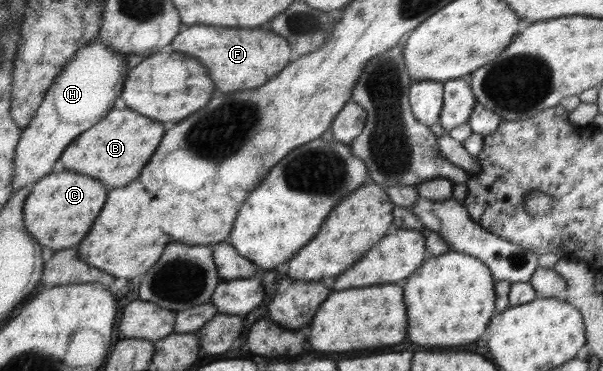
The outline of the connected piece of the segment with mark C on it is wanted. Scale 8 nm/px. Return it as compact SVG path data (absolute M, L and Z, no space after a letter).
M64 171L66 173L48 175L44 177L44 181L36 183L34 193L28 195L24 206L24 223L32 237L36 238L40 245L45 245L52 251L56 249L55 252L58 252L58 249L76 247L90 233L108 197L106 187L94 177Z

